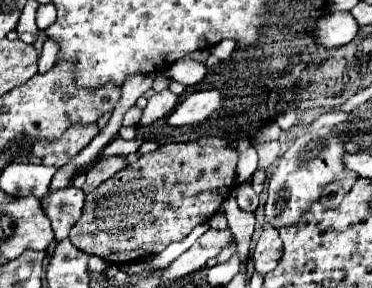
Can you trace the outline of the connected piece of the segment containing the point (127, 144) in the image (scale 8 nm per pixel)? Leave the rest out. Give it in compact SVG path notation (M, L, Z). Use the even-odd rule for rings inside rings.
M115 137L103 151L101 151L101 157L109 157L109 155L129 155L129 153L135 153L139 149L141 141L137 139L131 139L131 141L123 141L119 137Z

